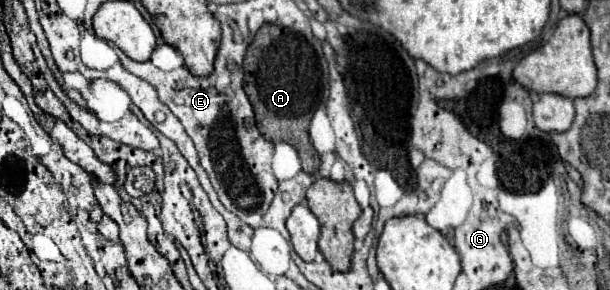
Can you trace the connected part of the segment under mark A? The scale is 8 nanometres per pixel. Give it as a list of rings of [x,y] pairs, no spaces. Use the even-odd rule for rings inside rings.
[[[264,23],[256,31],[244,57],[244,91],[256,111],[256,125],[264,139],[294,145],[302,159],[302,169],[314,173],[320,157],[310,143],[308,125],[322,101],[322,73],[312,45],[290,29]]]

